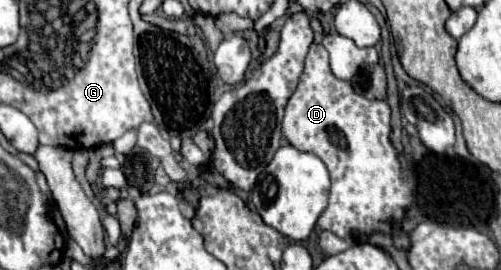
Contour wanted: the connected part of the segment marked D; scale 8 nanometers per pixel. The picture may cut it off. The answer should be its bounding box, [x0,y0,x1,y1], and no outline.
[282,43,412,237]

